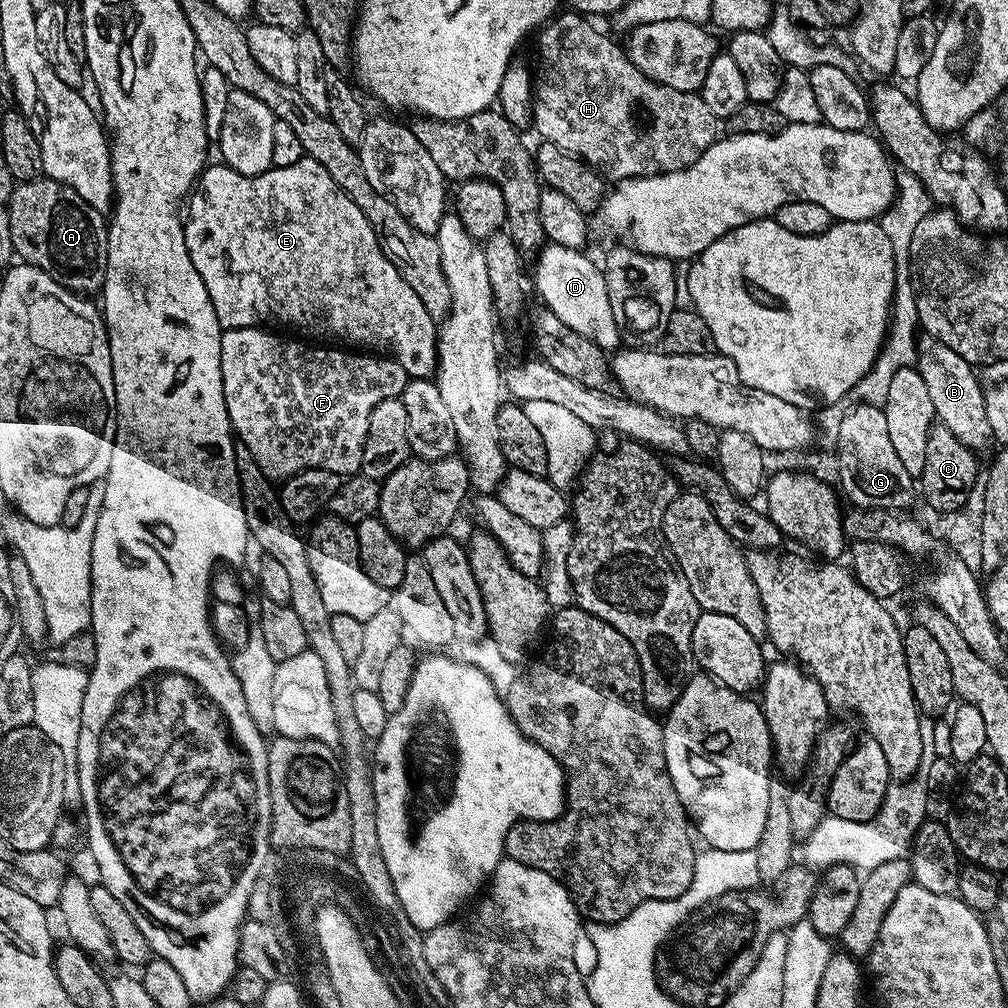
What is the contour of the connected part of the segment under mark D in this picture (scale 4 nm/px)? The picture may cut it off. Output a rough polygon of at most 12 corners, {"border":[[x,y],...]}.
{"border":[[545,243],[536,292],[570,330],[619,349],[601,265]]}

